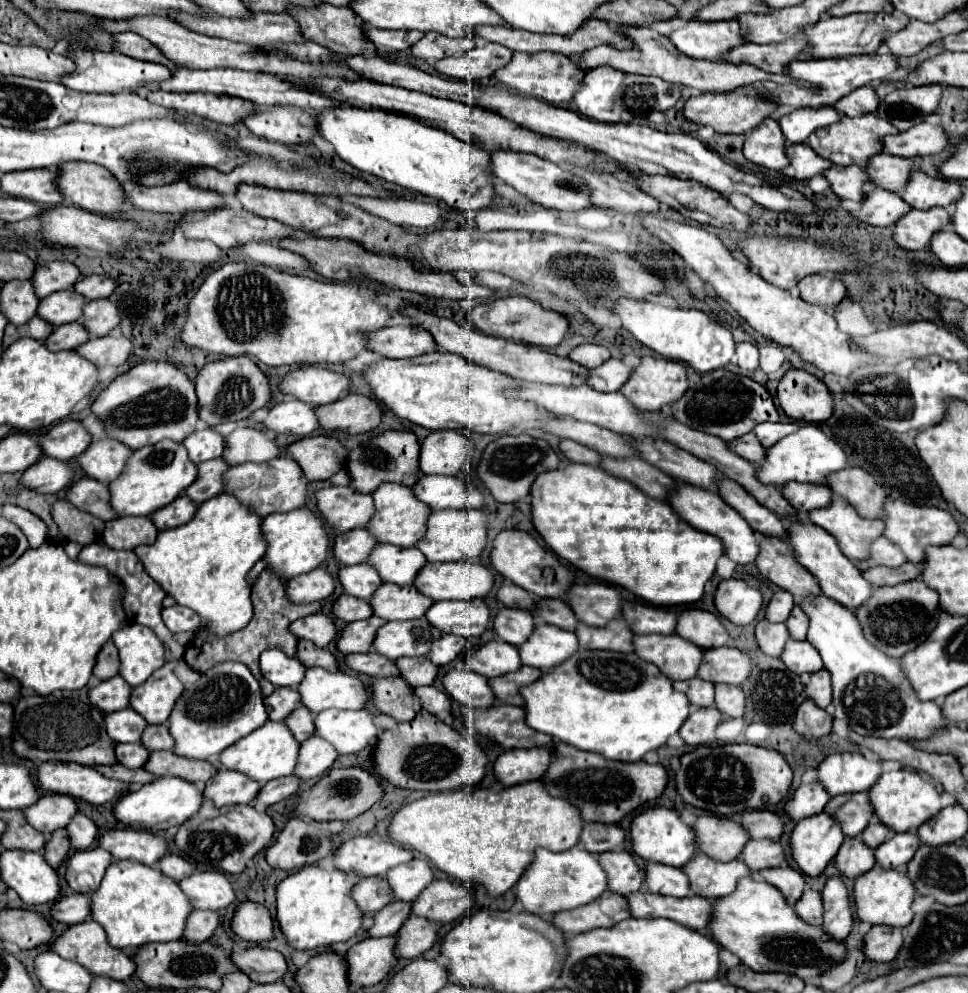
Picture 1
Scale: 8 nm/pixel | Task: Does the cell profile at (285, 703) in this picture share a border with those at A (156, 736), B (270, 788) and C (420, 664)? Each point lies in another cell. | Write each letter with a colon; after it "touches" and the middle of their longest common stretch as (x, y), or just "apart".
A: apart
B: apart
C: apart

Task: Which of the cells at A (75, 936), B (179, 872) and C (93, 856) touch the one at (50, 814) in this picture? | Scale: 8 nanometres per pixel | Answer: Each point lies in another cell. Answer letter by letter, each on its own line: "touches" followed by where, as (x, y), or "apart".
A: apart
B: apart
C: apart

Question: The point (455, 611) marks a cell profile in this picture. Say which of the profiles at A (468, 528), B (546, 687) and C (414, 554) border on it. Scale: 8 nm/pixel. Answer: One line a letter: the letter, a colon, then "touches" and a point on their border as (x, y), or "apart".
A: apart
B: apart
C: apart

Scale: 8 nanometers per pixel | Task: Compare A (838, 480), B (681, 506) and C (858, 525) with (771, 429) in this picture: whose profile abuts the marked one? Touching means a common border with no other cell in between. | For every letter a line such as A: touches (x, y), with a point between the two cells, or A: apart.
A: apart
B: apart
C: apart

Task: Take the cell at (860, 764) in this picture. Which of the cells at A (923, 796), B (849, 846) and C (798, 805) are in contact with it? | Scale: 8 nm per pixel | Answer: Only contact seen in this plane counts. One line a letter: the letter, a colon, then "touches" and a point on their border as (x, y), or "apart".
A: touches (875, 782)
B: apart
C: touches (824, 785)

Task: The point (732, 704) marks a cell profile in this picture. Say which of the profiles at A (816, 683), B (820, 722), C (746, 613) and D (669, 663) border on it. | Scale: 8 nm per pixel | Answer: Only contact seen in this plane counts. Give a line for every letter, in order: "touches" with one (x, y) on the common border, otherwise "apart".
A: apart
B: apart
C: apart
D: apart

